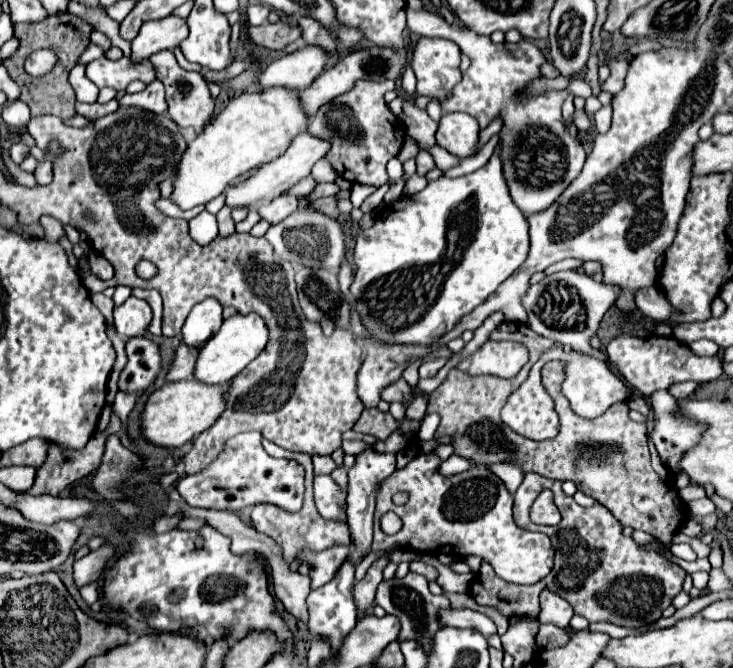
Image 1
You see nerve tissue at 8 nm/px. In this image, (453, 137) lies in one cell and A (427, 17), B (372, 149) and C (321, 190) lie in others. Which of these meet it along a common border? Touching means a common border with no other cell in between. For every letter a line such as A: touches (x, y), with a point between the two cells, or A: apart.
A: touches (465, 113)
B: apart
C: apart

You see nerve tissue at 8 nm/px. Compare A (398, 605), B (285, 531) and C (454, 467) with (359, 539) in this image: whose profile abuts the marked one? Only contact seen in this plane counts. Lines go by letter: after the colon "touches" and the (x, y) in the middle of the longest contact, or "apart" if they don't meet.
A: apart
B: touches (349, 533)
C: apart

